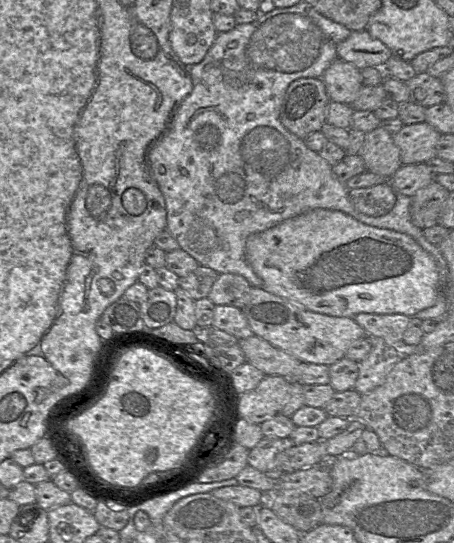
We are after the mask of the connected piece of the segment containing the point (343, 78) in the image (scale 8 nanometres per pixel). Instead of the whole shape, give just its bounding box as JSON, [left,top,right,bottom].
[321,58,363,105]

